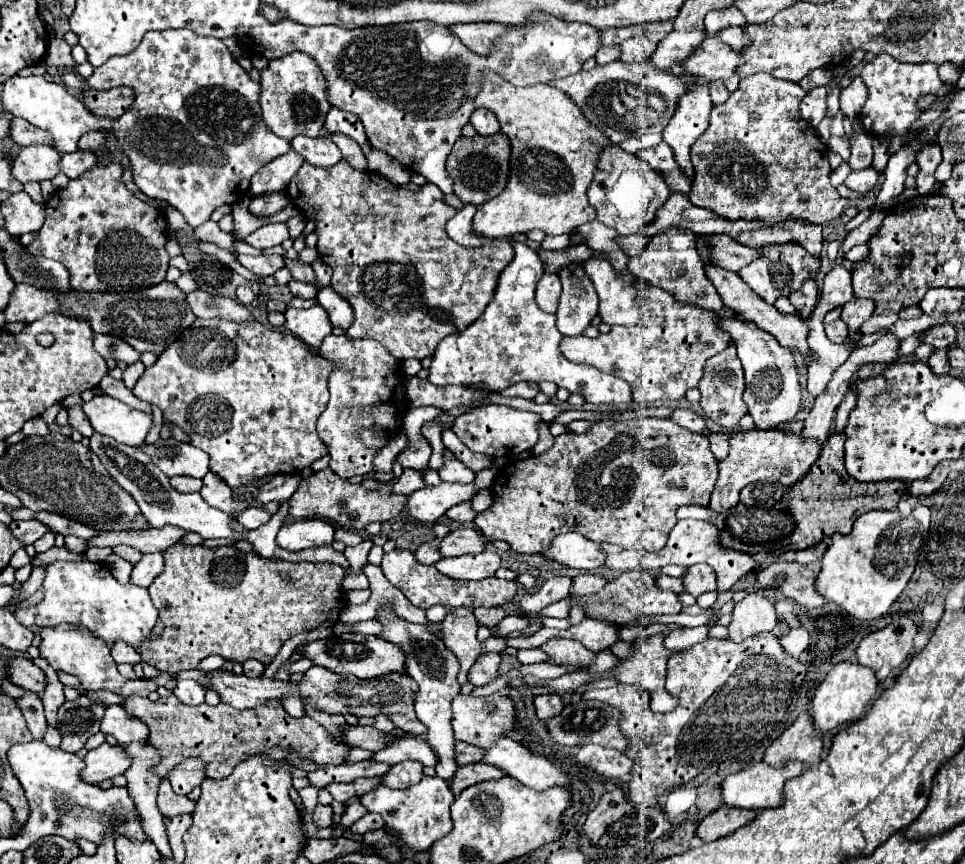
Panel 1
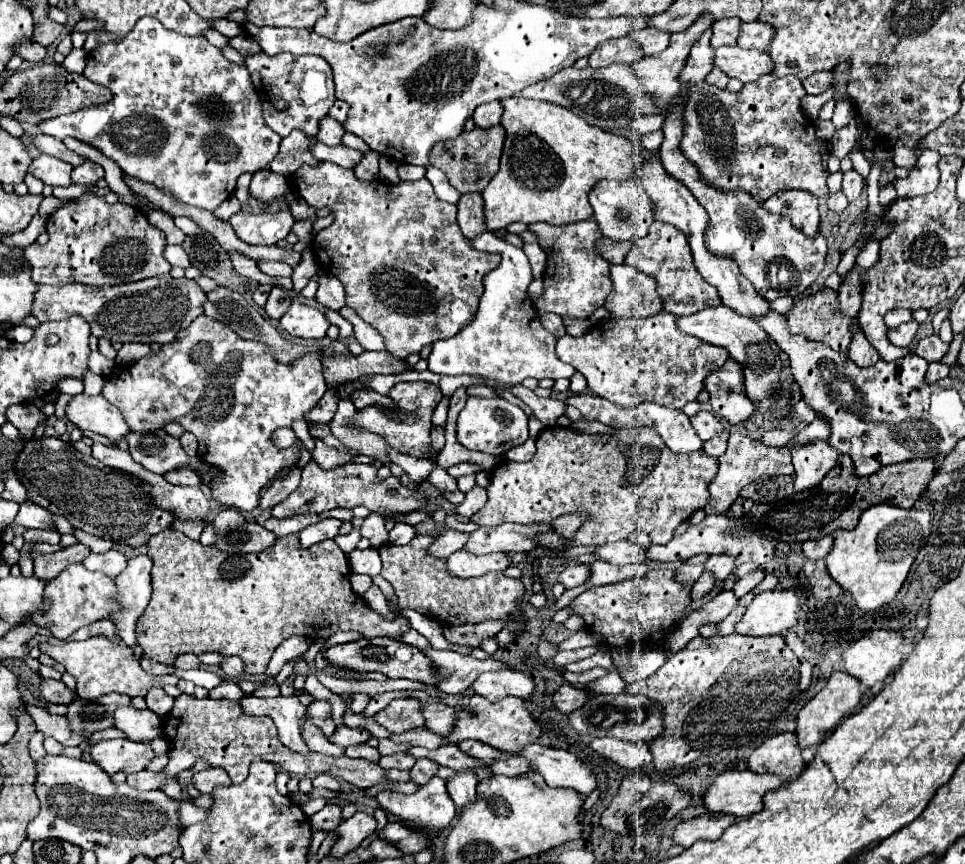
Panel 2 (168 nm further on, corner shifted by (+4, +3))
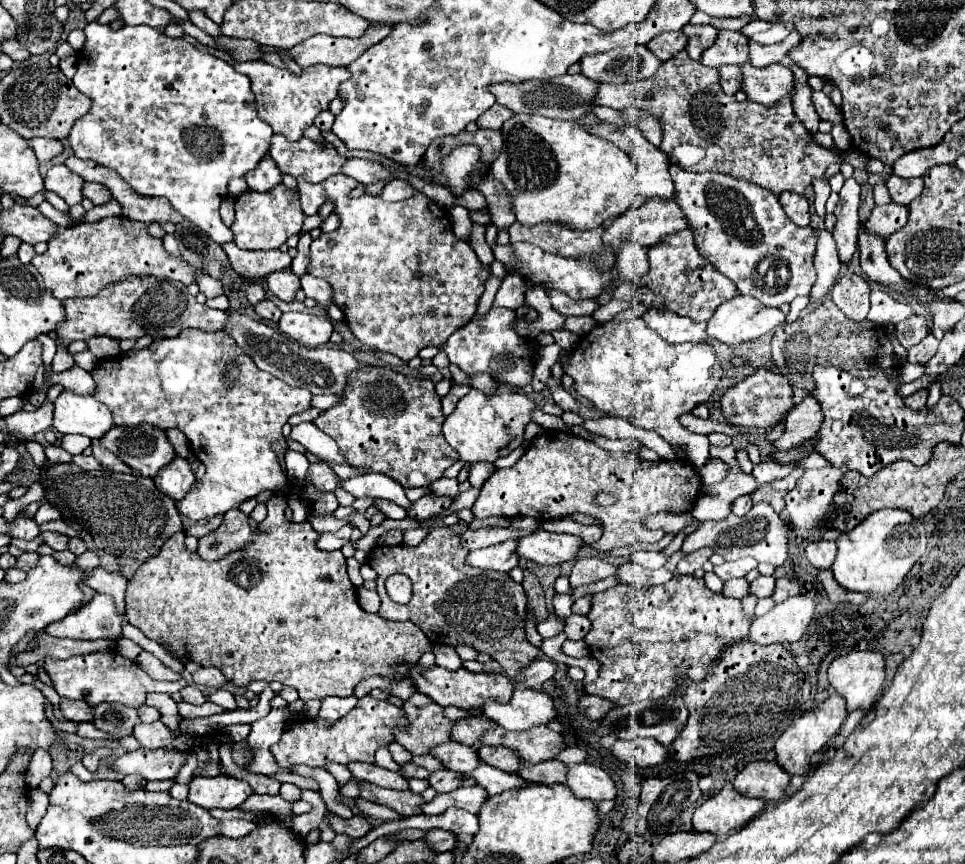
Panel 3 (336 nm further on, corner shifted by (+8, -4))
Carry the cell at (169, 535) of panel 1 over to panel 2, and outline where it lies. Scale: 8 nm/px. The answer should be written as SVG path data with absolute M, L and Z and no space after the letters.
M175 519L175 521L171 523L171 529L181 531L181 533L185 533L189 539L195 539L195 541L199 541L199 535L201 535L203 527L205 527L205 521L179 521L179 519Z

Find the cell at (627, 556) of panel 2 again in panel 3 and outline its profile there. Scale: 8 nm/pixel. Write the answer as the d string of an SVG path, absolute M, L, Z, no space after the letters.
M633 552L631 562L637 562L645 568L661 568L667 562L667 556L663 552Z

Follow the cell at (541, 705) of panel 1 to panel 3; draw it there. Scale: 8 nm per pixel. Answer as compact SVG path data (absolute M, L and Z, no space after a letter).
M585 694L581 700L579 700L579 708L585 712L587 718L591 720L601 720L615 704L611 704L609 700L603 700L599 696L589 696Z

